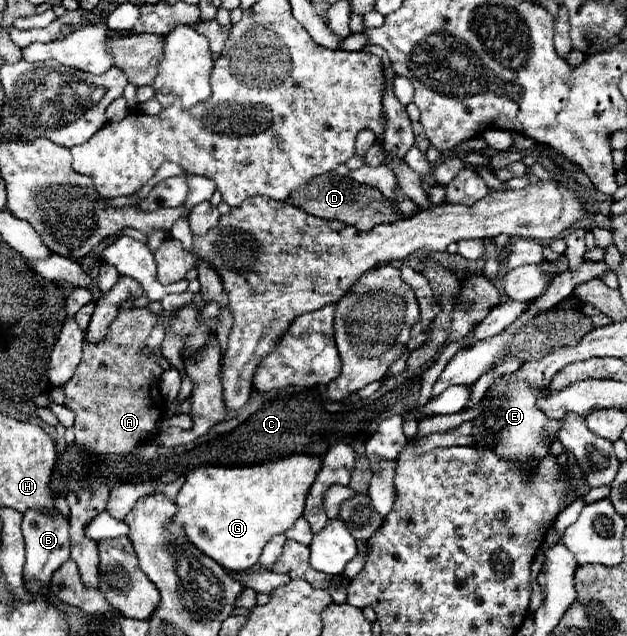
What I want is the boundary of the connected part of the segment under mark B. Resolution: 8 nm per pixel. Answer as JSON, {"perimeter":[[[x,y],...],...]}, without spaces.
{"perimeter":[[[27,511],[23,517],[23,537],[27,545],[27,563],[23,567],[25,583],[47,585],[55,569],[61,567],[69,559],[69,525],[67,519],[57,513],[53,519],[39,511]]]}

